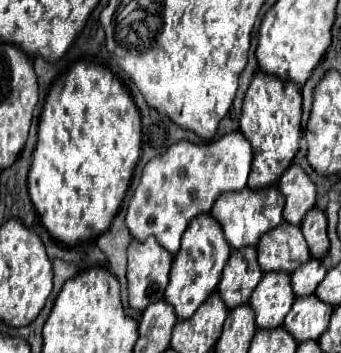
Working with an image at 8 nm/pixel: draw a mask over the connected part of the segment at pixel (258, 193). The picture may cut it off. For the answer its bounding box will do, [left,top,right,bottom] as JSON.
[213,186,285,248]

